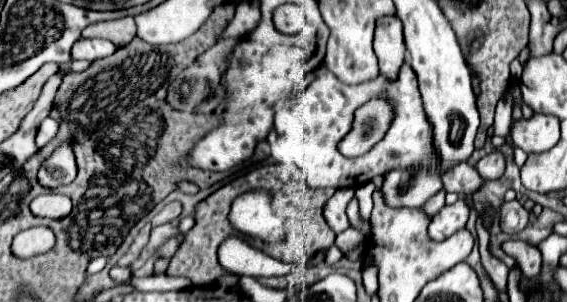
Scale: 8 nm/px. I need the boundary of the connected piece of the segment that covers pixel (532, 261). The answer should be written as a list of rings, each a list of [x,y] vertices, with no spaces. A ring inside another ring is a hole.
[[[509,240],[503,244],[503,250],[515,258],[523,276],[533,278],[541,272],[541,252],[523,240]]]

